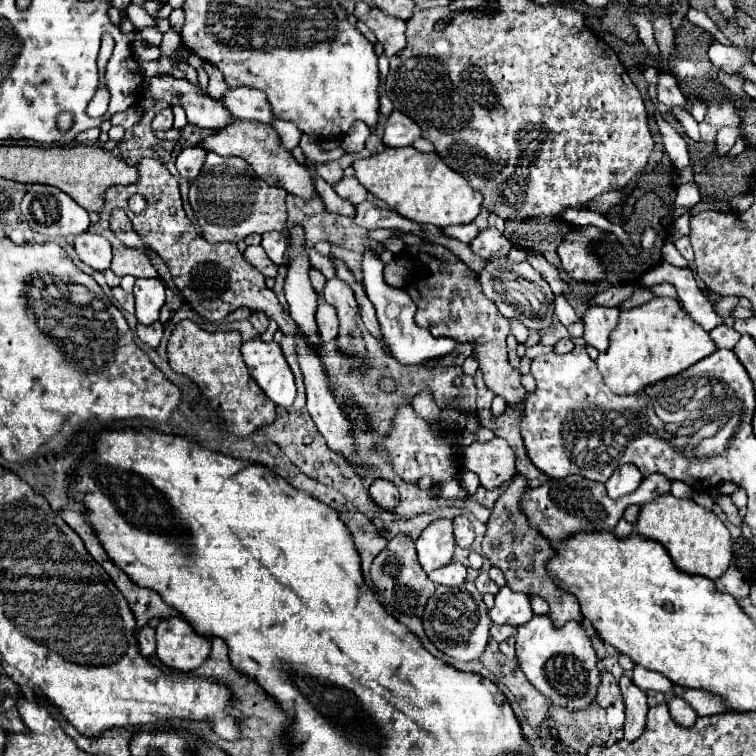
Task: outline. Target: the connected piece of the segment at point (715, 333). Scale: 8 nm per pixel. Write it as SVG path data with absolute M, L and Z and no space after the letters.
M725 324L713 328L709 334L711 334L711 338L717 342L719 348L729 348L729 350L733 350L733 346L737 344L737 340L741 338L741 334L739 334L737 330L727 328Z

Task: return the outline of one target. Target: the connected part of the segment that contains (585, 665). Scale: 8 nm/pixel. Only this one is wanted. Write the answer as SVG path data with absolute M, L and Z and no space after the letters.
M533 616L531 622L517 628L517 644L515 654L519 660L519 666L527 680L555 706L563 706L567 710L583 710L595 702L597 690L601 686L601 670L597 668L597 652L593 648L591 638L585 634L585 628L579 622L567 622L563 628L555 628L551 624L549 616Z

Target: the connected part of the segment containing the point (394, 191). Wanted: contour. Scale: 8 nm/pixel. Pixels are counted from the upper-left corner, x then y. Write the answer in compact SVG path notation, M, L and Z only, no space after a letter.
M385 148L369 158L353 162L355 178L397 214L419 222L445 228L451 224L469 224L481 210L481 194L469 182L451 170L435 152L423 154L415 148Z

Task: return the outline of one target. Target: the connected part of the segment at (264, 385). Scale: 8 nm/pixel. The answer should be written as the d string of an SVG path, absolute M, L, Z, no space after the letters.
M253 338L241 346L243 360L251 378L261 386L261 390L275 402L275 406L291 408L297 396L293 372L281 352L281 346L273 342L263 342Z

